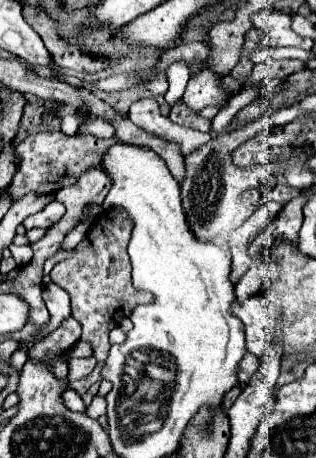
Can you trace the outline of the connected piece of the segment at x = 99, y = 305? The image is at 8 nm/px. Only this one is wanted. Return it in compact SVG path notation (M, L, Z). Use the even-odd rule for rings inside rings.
M108 208L94 220L94 226L88 230L84 240L76 246L76 254L58 262L50 278L56 286L66 290L72 300L72 314L82 327L81 339L92 344L94 358L104 362L110 352L110 330L120 324L122 318L132 314L136 304L150 304L152 294L136 292L132 286L132 266L126 252L132 232L132 220L124 208ZM68 266L72 266L68 270Z

